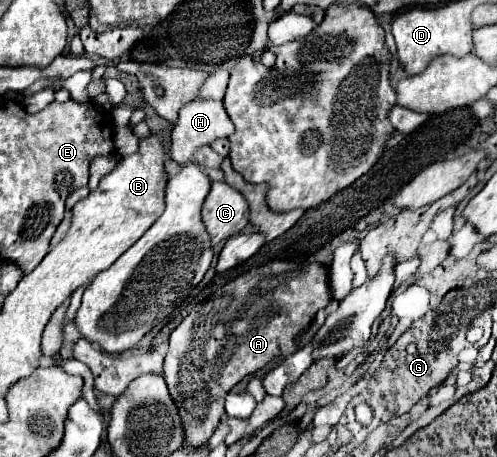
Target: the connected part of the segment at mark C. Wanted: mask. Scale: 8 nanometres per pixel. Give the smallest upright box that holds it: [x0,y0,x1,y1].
[202,183,250,245]

